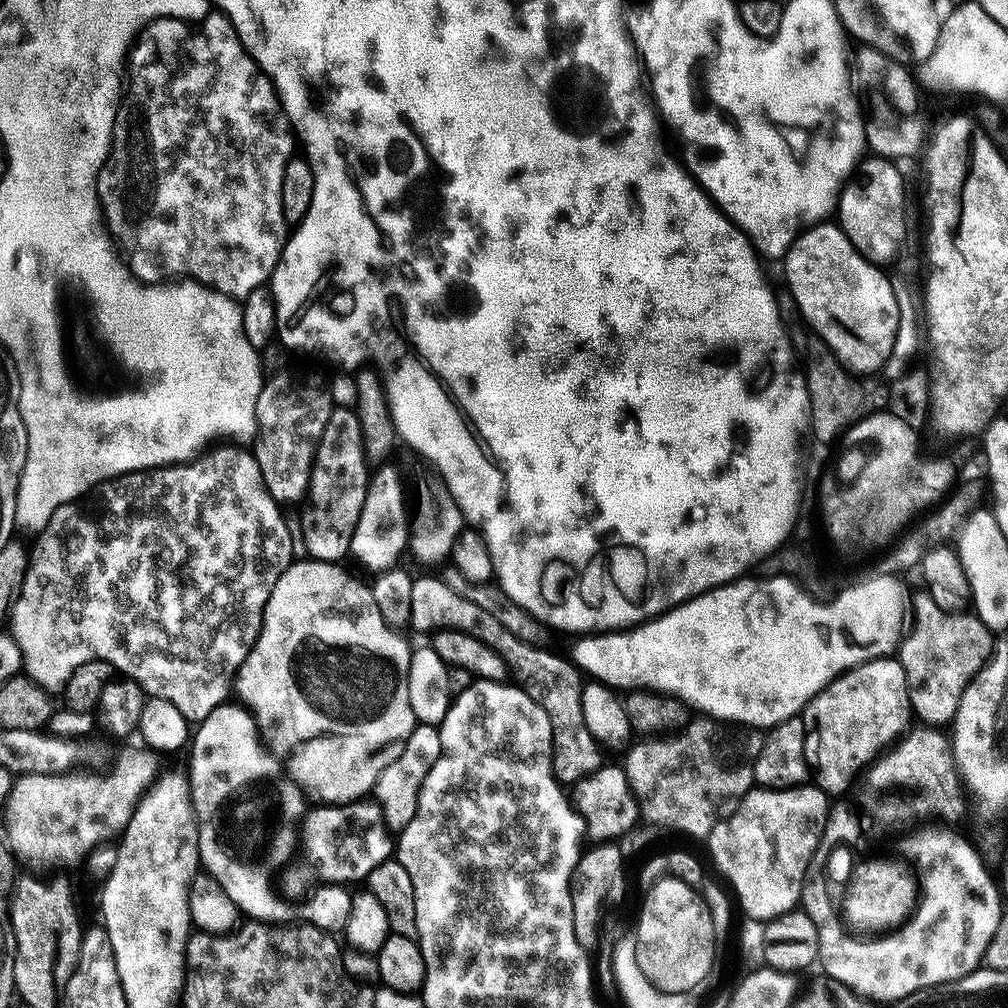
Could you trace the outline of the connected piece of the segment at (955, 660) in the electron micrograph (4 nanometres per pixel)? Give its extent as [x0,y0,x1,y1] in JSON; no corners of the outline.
[898,590,994,726]

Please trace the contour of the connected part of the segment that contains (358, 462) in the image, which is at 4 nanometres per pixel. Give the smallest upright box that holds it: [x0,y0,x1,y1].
[304,407,370,561]

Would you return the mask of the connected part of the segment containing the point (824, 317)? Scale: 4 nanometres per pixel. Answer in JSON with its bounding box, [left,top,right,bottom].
[782,222,898,373]

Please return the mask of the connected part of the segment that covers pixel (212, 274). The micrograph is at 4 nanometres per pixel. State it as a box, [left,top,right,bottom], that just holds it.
[96,14,294,298]

